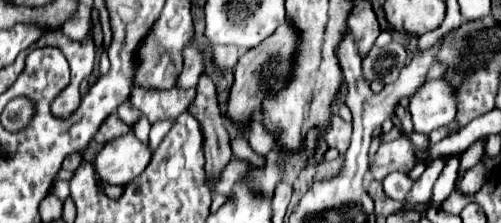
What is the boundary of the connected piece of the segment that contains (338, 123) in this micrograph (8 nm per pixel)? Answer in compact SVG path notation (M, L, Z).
M338 114L332 118L332 126L322 132L326 142L336 148L340 154L344 154L350 145L352 136L352 123L344 122Z

